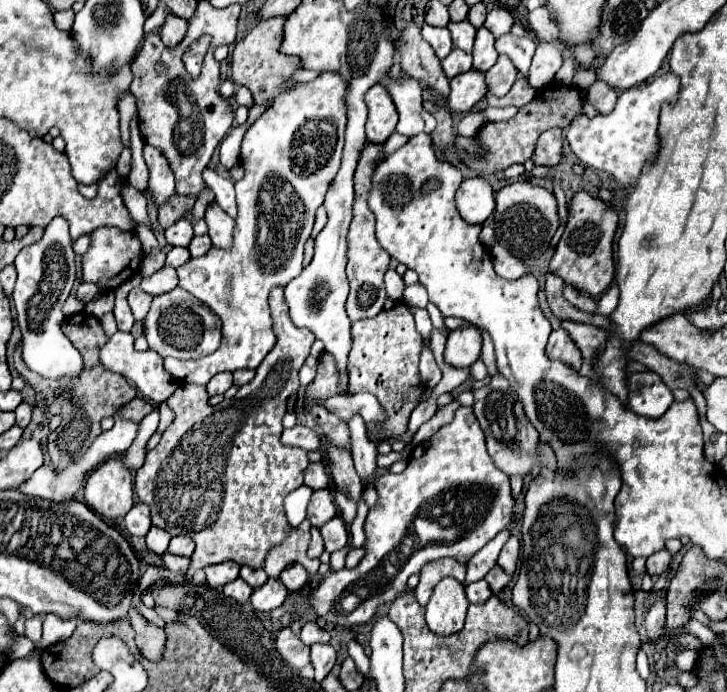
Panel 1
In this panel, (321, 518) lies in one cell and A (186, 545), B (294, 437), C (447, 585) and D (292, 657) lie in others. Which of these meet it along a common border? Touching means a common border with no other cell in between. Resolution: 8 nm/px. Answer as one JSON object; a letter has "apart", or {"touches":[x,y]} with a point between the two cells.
{"A":"apart","B":"apart","C":"apart","D":"apart"}

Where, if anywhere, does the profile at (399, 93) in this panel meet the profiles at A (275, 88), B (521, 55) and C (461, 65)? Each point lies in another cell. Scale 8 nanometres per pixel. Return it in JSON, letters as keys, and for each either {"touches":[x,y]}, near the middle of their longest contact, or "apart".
{"A":"apart","B":"apart","C":"apart"}

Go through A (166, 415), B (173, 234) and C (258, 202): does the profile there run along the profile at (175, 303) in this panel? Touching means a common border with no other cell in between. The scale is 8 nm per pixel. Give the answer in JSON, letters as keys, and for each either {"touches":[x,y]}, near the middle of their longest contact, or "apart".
{"A":"apart","B":"apart","C":{"touches":[212,312]}}

